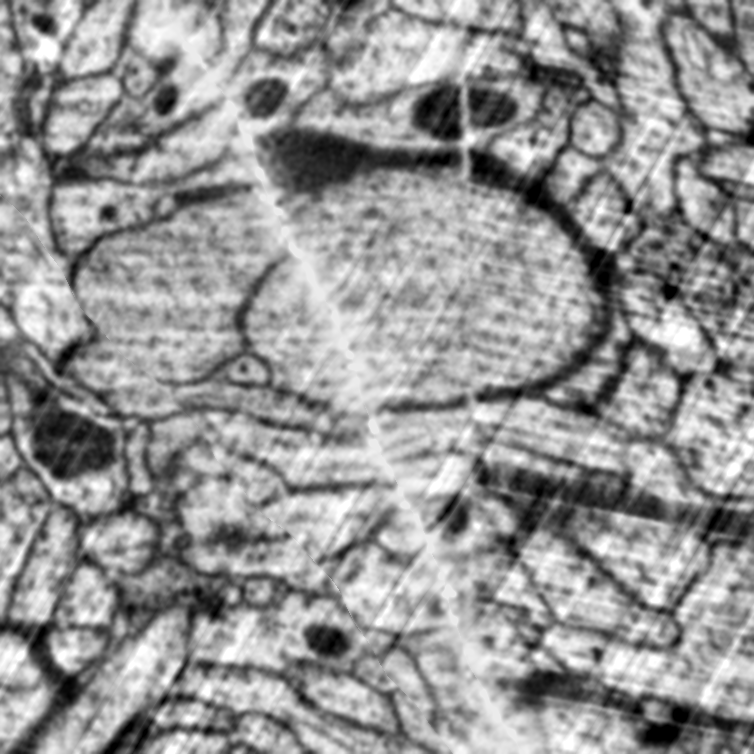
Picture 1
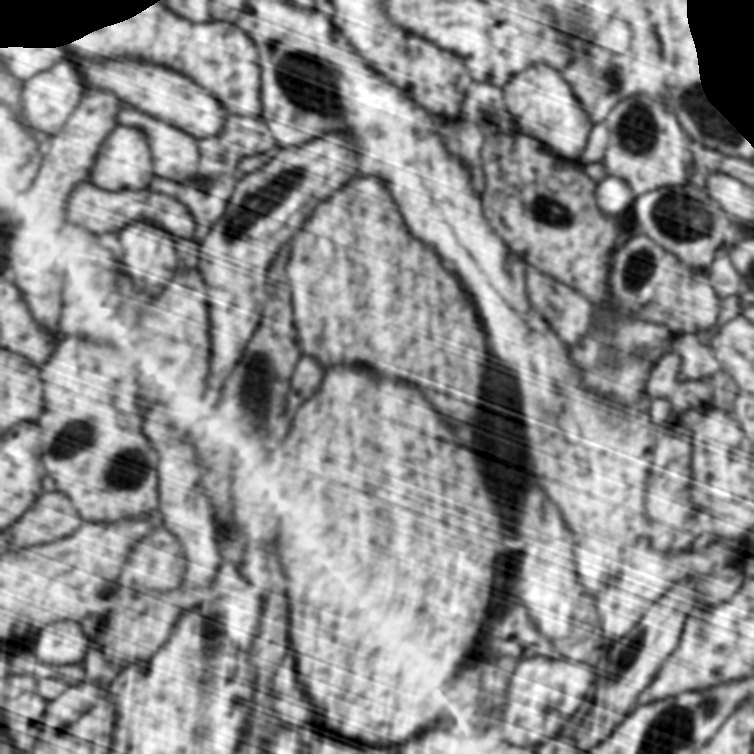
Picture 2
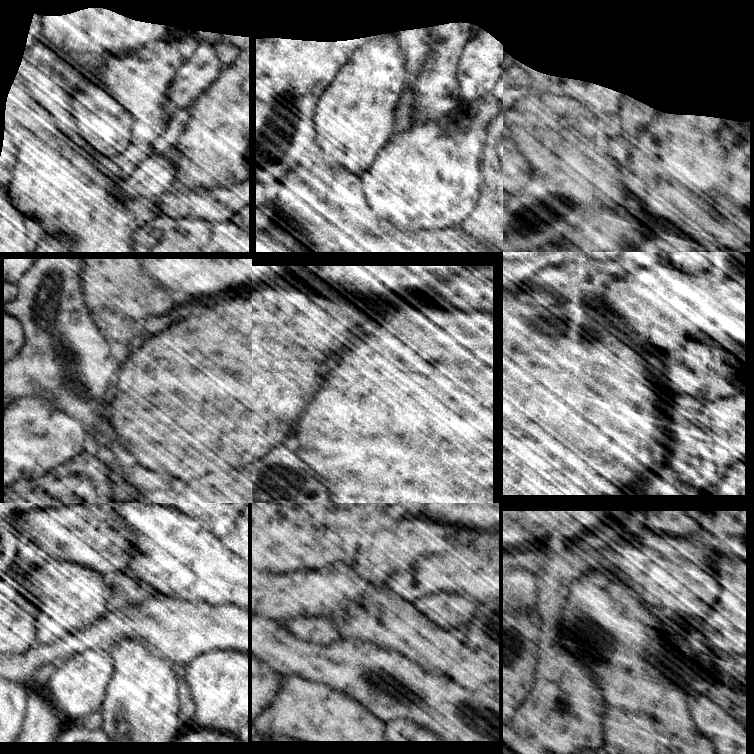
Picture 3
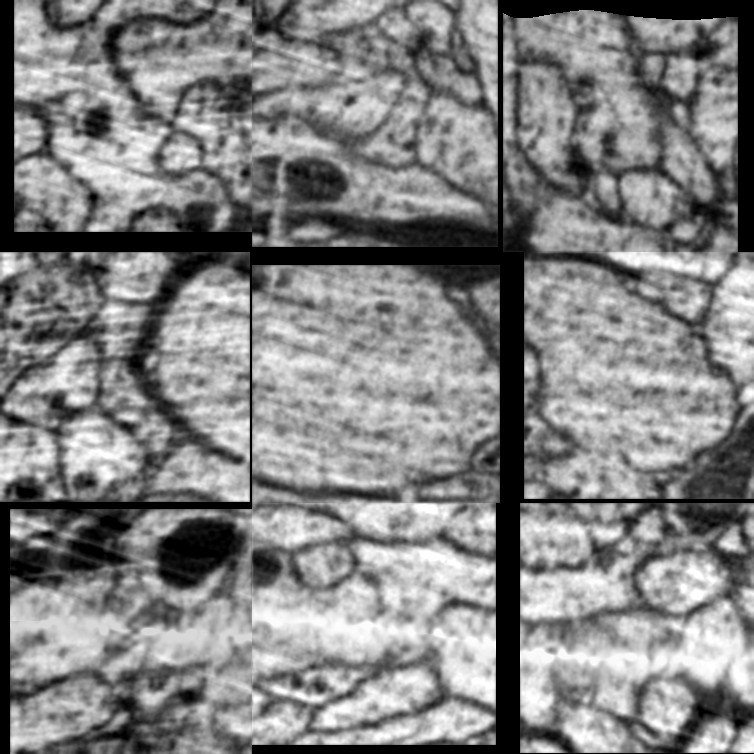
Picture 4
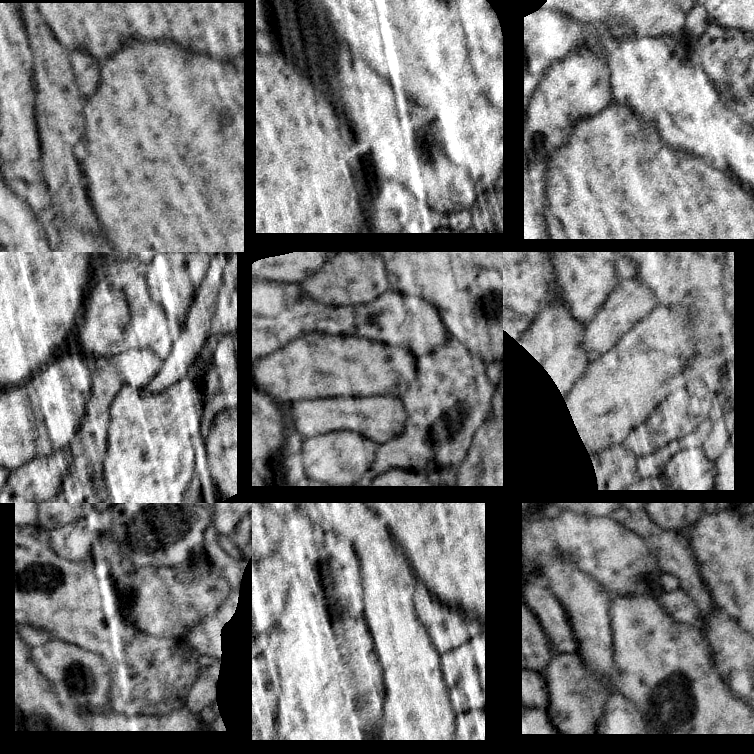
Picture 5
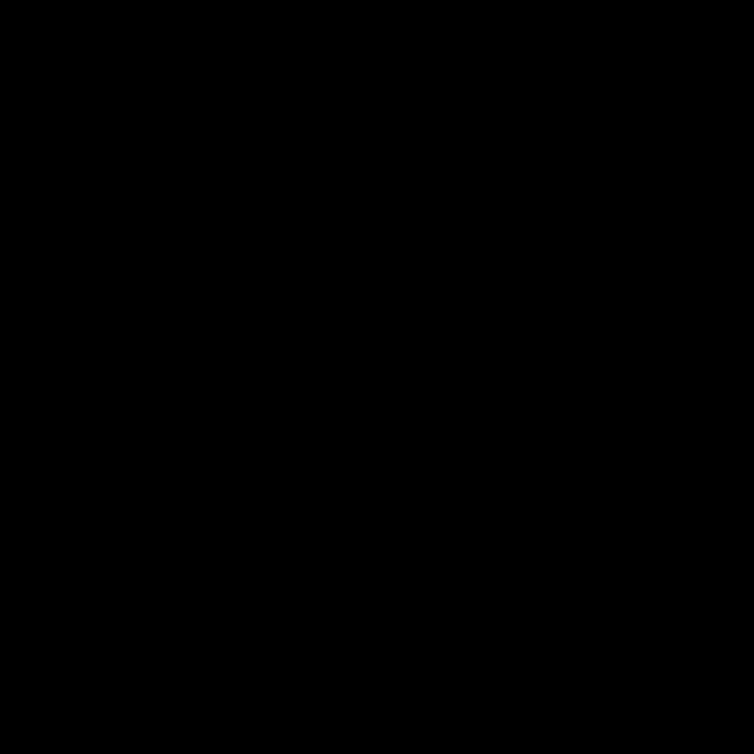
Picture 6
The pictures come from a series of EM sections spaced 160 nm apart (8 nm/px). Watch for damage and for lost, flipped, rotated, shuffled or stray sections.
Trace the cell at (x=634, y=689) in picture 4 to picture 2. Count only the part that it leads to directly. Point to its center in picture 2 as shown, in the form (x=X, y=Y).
(x=123, y=161)

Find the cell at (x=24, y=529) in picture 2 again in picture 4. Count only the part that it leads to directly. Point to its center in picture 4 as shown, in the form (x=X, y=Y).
(x=284, y=721)

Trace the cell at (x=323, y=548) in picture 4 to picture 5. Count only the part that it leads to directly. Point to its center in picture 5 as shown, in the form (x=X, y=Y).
(x=252, y=528)

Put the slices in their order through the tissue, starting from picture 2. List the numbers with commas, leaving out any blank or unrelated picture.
2, 5, 1, 4, 3

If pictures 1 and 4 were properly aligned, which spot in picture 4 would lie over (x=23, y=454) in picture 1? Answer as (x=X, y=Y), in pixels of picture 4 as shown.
(x=744, y=515)

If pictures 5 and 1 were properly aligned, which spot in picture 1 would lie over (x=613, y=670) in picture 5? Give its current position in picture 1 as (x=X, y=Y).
(x=277, y=682)

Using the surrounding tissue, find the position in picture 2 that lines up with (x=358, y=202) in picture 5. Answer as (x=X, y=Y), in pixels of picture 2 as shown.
(x=491, y=594)

